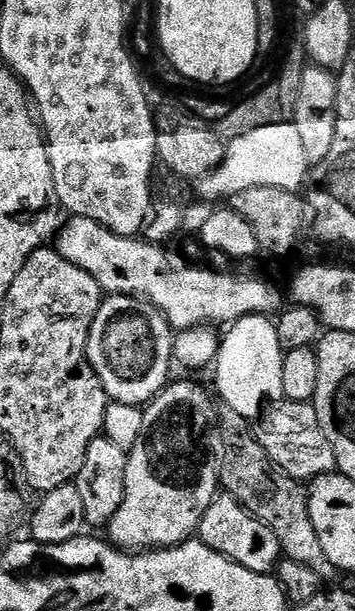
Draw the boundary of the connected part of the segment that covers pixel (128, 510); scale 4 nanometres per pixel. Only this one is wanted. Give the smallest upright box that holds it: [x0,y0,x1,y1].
[107,380,219,551]

